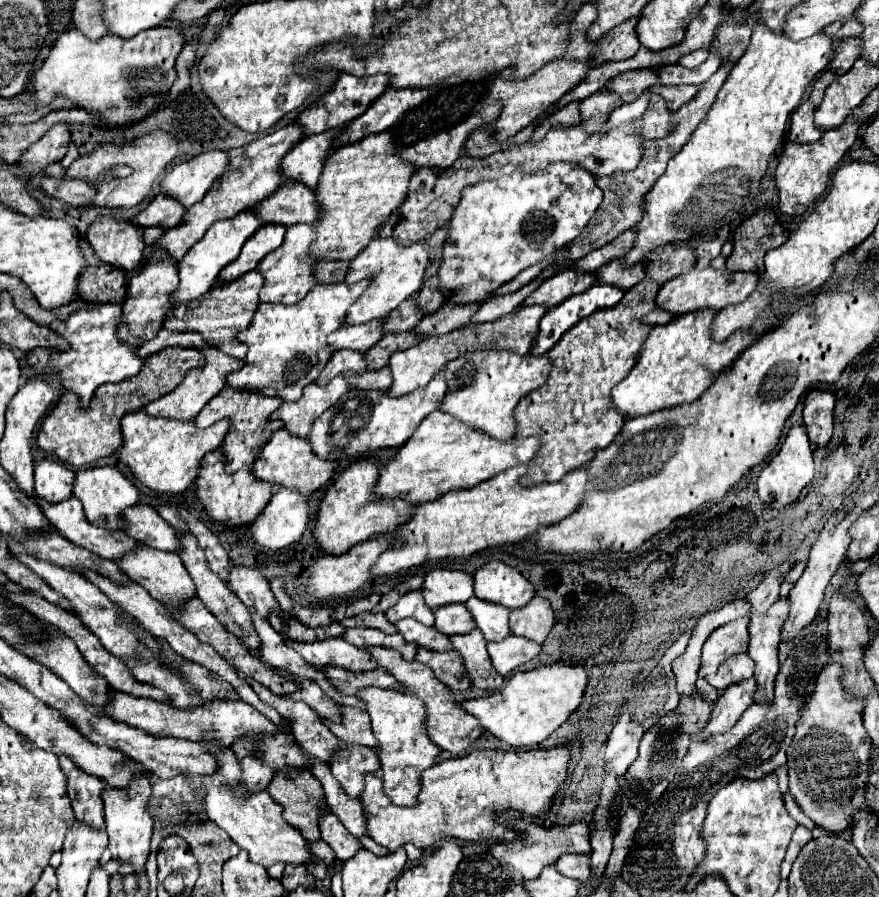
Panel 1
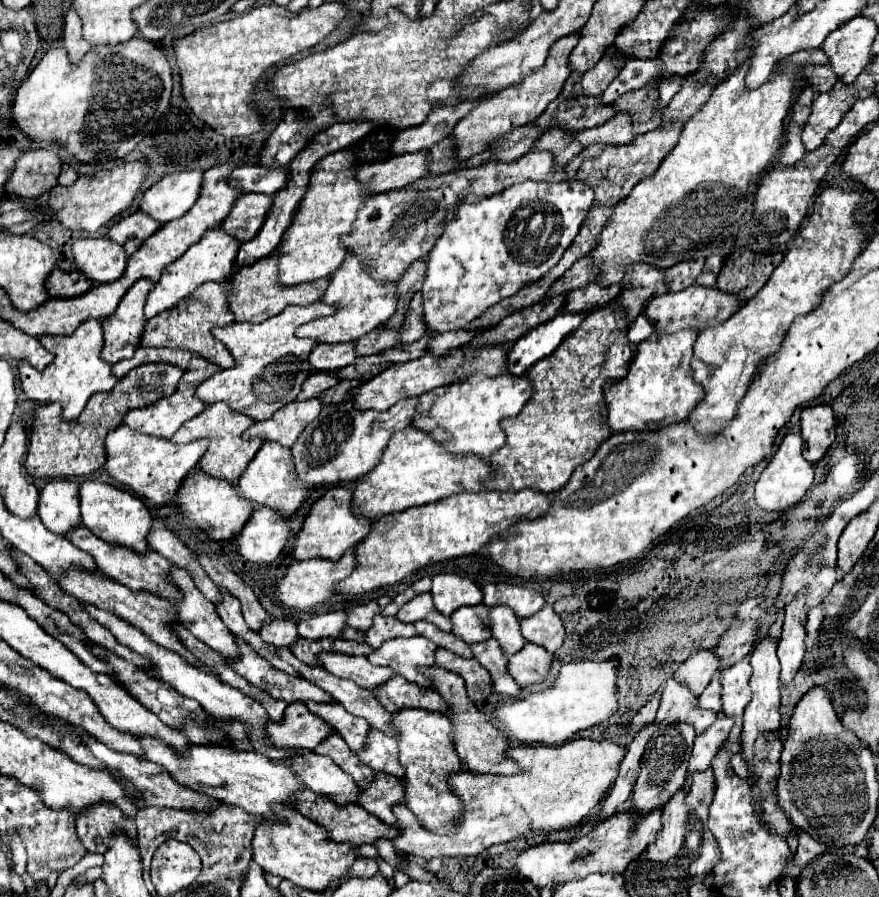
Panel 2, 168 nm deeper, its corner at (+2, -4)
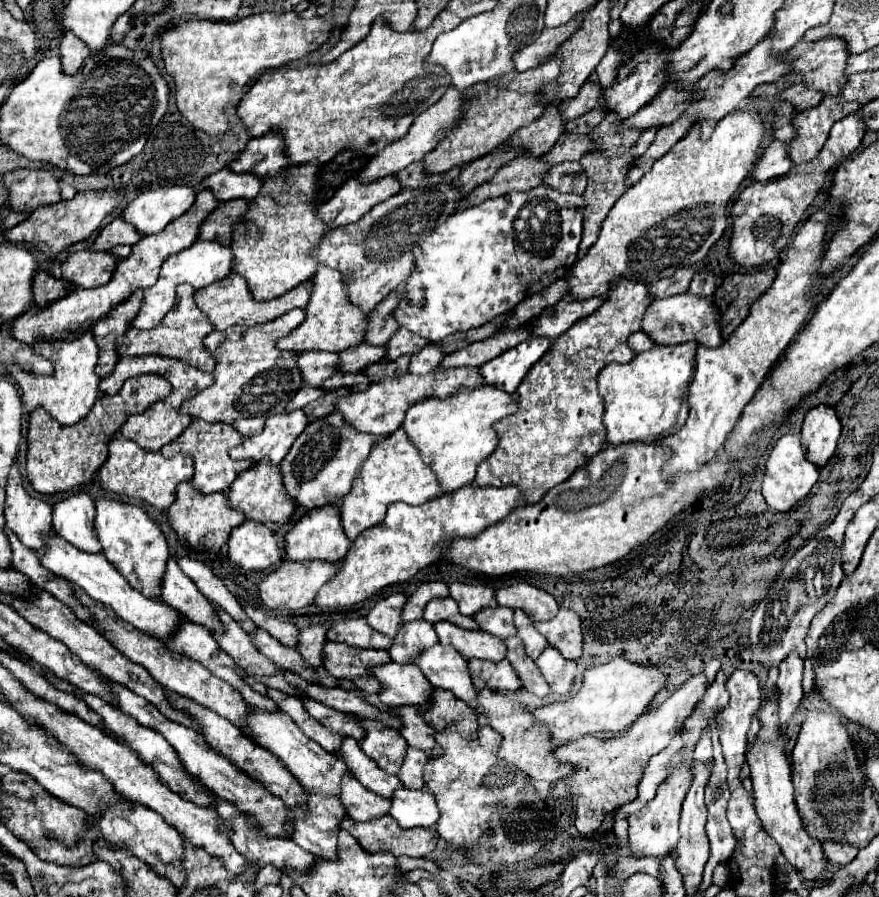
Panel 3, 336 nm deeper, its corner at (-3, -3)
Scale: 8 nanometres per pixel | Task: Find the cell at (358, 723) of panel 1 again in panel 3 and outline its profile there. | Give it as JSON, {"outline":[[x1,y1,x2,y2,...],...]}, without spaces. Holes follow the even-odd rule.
{"outline":[[408,747,408,753,406,753,404,765,398,773,398,779,410,789,422,789,424,787,424,763,426,763,426,759,430,759,428,753,414,749,414,747]]}

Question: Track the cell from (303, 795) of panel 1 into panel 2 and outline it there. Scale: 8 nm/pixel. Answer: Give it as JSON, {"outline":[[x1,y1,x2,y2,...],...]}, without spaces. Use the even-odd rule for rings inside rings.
{"outline":[[299,790,293,794,291,804,295,806,297,812,301,812,305,818,313,820,315,824,321,824,329,832,329,840,333,842,349,842,349,844,373,844,377,838,393,838,397,834,395,828,387,826,385,822,377,820,377,816,365,812,365,808,357,804,335,804,327,796,319,796,313,790]]}

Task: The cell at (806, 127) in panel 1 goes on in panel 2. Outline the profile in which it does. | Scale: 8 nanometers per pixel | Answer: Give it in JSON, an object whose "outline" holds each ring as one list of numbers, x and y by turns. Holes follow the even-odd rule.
{"outline":[[791,120,789,126,787,126,785,144,783,144,781,154,779,154,779,164,791,166,791,164,799,162,799,160,805,156,805,152,807,152,807,150,805,150,805,146,803,146,803,142,801,142,801,126]]}

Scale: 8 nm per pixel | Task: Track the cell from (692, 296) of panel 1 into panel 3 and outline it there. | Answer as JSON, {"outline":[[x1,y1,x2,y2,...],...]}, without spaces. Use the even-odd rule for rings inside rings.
{"outline":[[680,293,652,301,642,319,642,331,652,339,654,345,680,345,696,341,698,345,718,347,722,343,720,313,716,311,712,299,704,299,692,293]]}

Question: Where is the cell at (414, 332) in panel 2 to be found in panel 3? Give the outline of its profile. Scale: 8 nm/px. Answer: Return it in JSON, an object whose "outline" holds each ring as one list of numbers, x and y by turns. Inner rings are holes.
{"outline":[[398,329,386,343,386,359,398,359,402,355,414,355,426,345,424,339,414,337,408,329]]}

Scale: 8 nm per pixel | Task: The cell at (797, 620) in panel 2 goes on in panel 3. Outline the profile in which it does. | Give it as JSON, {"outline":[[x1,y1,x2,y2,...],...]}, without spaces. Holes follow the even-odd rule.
{"outline":[[790,655,784,663,780,663,778,677,778,707,780,707,780,731,790,725,790,719,804,697,802,691,802,659,798,655]]}

